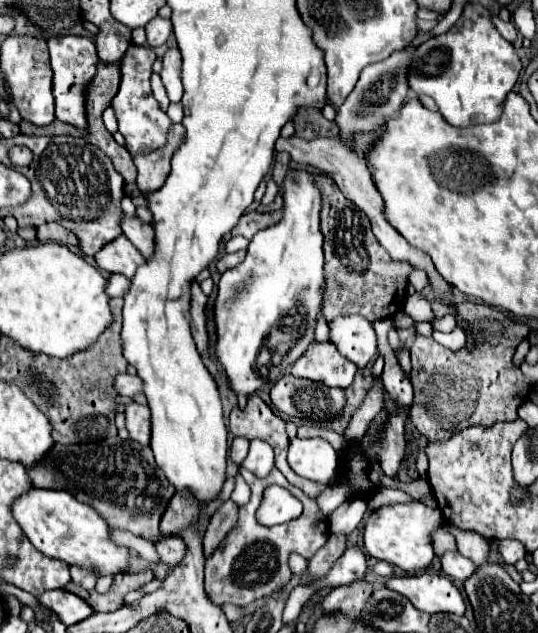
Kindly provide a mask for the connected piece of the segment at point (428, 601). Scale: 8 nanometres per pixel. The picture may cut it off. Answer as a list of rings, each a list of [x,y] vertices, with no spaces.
[[[414,575],[414,577],[392,577],[386,581],[396,593],[402,593],[410,599],[410,603],[424,613],[454,613],[464,615],[466,605],[462,593],[454,587],[454,583],[446,575]]]

